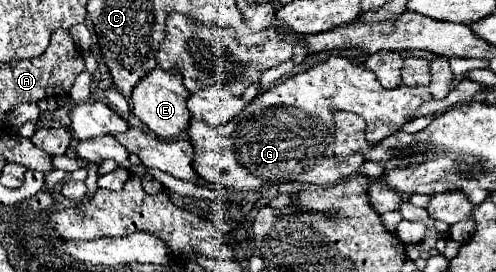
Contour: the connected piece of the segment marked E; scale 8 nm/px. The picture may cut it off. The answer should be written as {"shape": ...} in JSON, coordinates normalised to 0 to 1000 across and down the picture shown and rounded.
{"shape":[[[310,250],[310,265],[298,265],[282,309],[270,316],[262,346],[262,390],[266,412],[323,507],[351,507],[363,485],[375,485],[383,456],[383,412],[375,397],[383,338],[367,309],[367,279],[355,265],[335,265],[327,250]]]}

